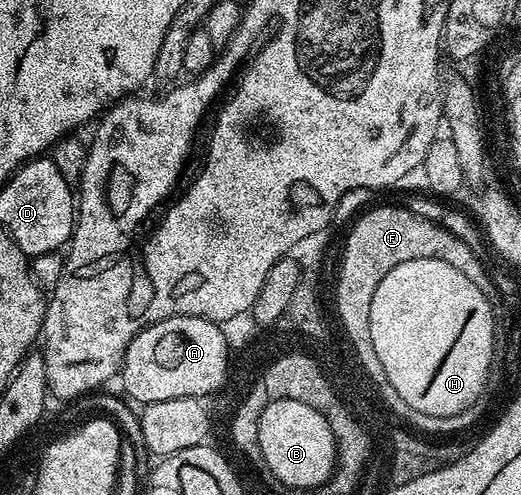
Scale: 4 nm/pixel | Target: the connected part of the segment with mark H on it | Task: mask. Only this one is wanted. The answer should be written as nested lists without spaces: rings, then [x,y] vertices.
[[[410,259],[406,263],[398,263],[398,267],[394,267],[394,271],[390,271],[382,279],[382,283],[378,283],[378,291],[374,291],[374,299],[370,303],[370,339],[374,339],[378,363],[382,363],[382,368],[386,371],[391,386],[394,387],[395,396],[405,400],[414,411],[422,415],[444,417],[458,415],[466,411],[485,392],[488,373],[491,370],[492,345],[495,343],[492,321],[493,309],[486,295],[482,295],[482,291],[478,291],[478,287],[474,287],[474,283],[470,283],[470,279],[466,279],[466,275],[458,271],[458,267],[450,267],[450,263],[442,263],[438,259]]]

